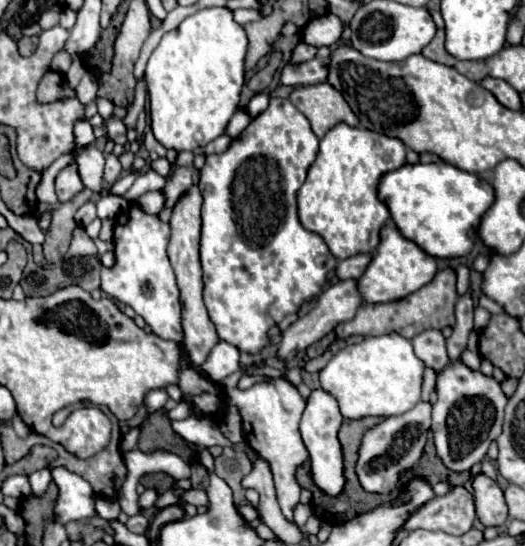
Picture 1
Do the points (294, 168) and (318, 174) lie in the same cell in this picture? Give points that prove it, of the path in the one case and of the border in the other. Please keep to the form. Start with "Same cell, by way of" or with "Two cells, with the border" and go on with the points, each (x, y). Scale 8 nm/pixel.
Two cells, with the border (320, 139), (317, 159), (309, 166), (305, 183), (299, 188), (297, 194), (298, 215), (301, 224), (307, 230), (316, 232), (323, 237), (331, 253)

